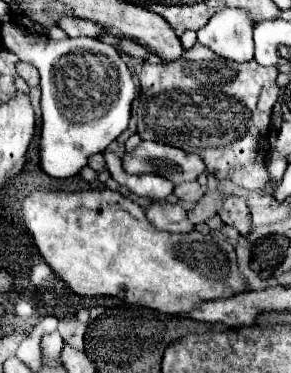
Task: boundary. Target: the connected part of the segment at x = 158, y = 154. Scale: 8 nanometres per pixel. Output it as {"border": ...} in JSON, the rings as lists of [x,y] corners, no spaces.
{"border":[[[140,142],[138,148],[124,156],[124,170],[128,174],[160,174],[174,184],[196,180],[206,172],[204,160],[194,152],[182,152],[180,148],[170,148],[158,142]]]}

